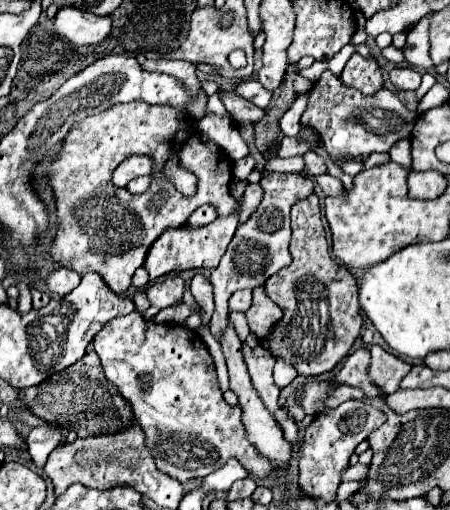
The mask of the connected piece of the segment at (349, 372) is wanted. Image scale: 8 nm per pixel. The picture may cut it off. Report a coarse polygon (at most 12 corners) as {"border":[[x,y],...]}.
{"border":[[359,348],[333,380],[381,396],[367,376],[369,350]]}

